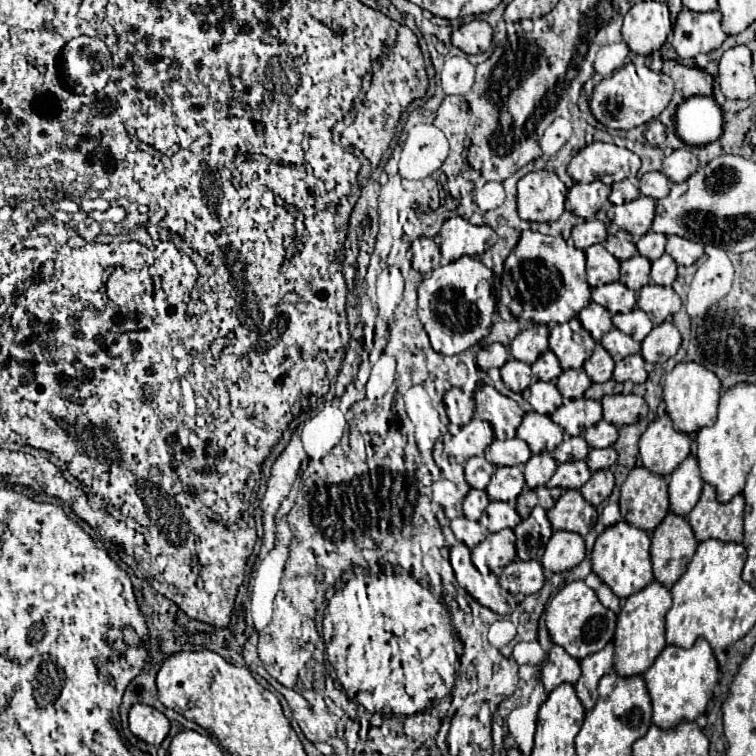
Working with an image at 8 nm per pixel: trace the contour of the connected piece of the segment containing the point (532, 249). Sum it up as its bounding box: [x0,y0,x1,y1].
[502,230,592,324]

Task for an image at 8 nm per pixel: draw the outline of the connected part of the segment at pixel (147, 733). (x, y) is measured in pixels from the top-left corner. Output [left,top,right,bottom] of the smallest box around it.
[130,704,170,746]

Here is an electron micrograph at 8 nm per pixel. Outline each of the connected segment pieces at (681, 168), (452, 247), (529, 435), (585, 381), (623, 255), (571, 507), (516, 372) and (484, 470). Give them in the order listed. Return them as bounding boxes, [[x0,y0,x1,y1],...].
[[662,148,698,182],[440,216,498,262],[518,412,564,454],[556,368,592,398],[604,230,638,262],[548,490,596,536],[500,358,532,392],[464,456,498,488]]

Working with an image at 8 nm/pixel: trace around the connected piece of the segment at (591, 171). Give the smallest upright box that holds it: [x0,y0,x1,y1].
[568,142,640,182]

